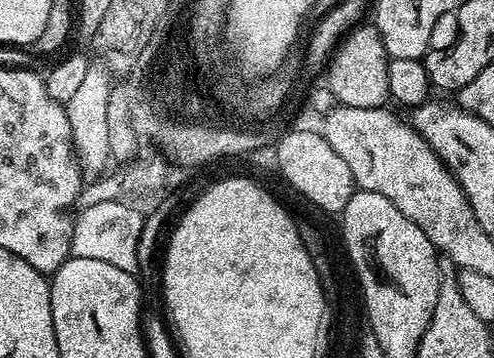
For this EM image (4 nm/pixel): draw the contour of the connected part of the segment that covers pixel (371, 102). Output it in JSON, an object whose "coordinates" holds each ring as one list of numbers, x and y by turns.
{"coordinates":[[363,21,344,35,326,65,325,83,333,93,336,102,345,106,364,109,382,108,391,99,389,93,389,56,385,49,385,41,381,41,381,33,375,28,374,22]]}

